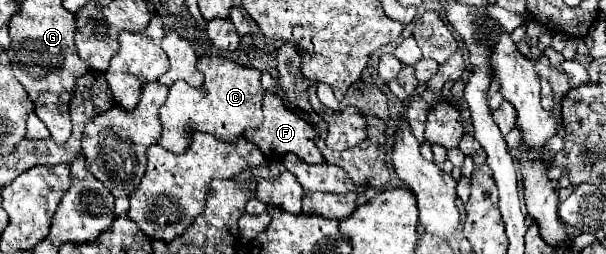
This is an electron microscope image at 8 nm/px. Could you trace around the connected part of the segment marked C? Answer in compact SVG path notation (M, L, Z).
M202 58L198 62L198 70L204 74L204 88L206 88L206 94L202 90L196 90L192 86L188 86L186 82L178 80L176 84L170 86L170 92L168 92L168 98L166 102L162 104L160 108L160 120L162 120L162 136L158 140L158 144L170 152L176 152L176 154L184 154L186 152L186 138L184 138L184 132L186 128L190 130L200 130L200 132L208 132L224 142L236 142L240 136L244 136L246 130L250 128L260 128L260 122L264 120L262 116L262 84L260 84L260 72L254 70L254 68L244 68L244 66L238 66L230 60L224 60L224 58Z

